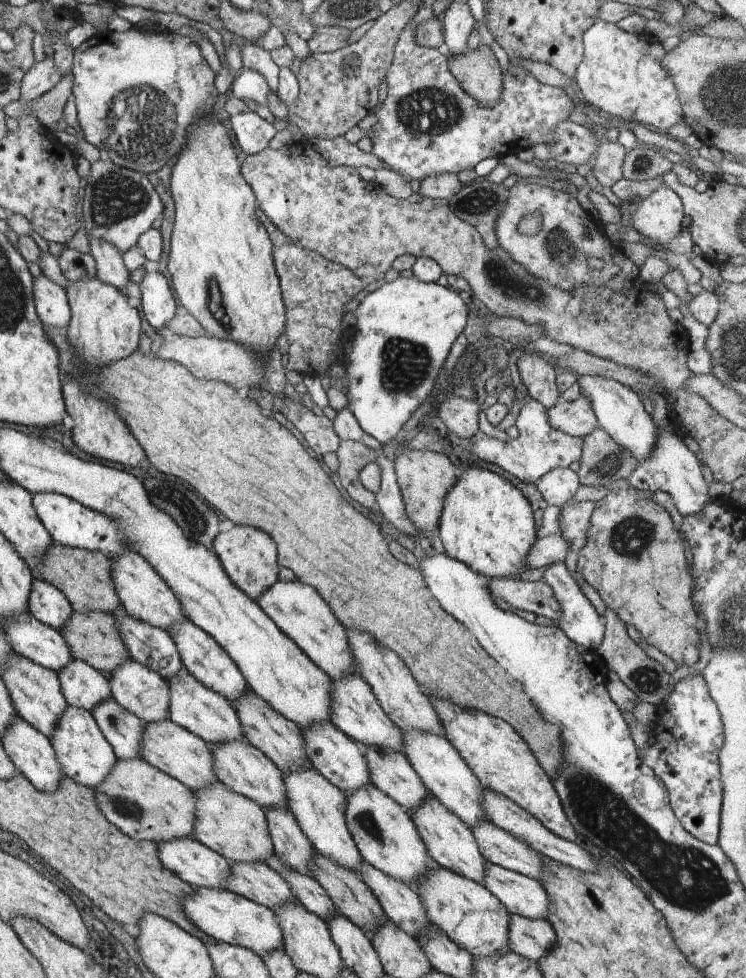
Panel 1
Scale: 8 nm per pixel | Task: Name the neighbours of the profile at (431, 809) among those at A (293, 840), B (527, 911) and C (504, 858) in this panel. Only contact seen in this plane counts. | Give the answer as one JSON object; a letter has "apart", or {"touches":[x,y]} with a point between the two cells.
{"A":"apart","B":{"touches":[483,871]},"C":{"touches":[477,844]}}

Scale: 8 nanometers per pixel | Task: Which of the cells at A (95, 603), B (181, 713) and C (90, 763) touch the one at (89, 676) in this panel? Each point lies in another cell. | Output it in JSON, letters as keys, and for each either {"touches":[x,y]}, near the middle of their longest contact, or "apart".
{"A":"apart","B":"apart","C":{"touches":[80,707]}}

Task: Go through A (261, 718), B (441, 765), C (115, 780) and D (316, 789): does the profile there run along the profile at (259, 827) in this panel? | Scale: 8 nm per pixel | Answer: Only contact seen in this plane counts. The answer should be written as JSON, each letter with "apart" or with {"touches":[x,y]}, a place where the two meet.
{"A":"apart","B":"apart","C":{"touches":[195,813]},"D":"apart"}

